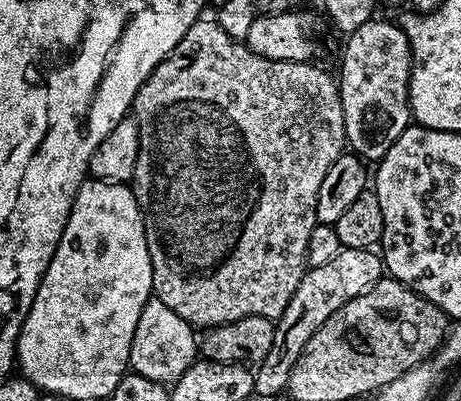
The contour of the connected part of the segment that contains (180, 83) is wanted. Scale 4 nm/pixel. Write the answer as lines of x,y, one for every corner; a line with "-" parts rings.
200,18
195,20
193,26
189,26
189,30
185,30
185,38
181,38
181,42
177,42
177,46
172,52
151,71
146,82
134,89
134,92
136,92
133,119
139,125
139,149
137,150
137,166
133,170
129,181
129,187
137,198
137,206
143,211
145,238
147,239
147,249
149,250
149,258
153,266
154,299
165,302
165,306
169,306
169,310
173,310
173,314
181,314
181,318
185,318
185,322
189,322
191,327
196,330
216,328
222,324
237,322
246,316
260,316
261,318
269,318
273,321
278,320
279,315
285,310
285,306
289,306
289,298
293,298
293,294
301,282
303,273
308,267
307,247
309,246
309,238
313,234
317,223
315,219
315,215
317,214
317,190
321,190
321,182
325,179
329,166
333,166
333,162
337,162
337,158
344,155
345,149
348,147
347,135
345,134
345,118
343,117
341,98
339,97
339,85
332,73
330,76
325,69
318,68
315,62
308,62
306,60
277,62
273,58
261,58
261,54
253,54
253,50
249,50
246,43
236,42
232,36
225,34
225,30
221,30
218,19
207,19

